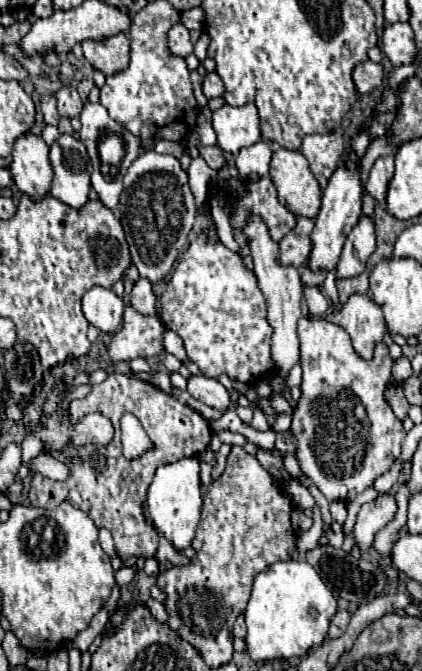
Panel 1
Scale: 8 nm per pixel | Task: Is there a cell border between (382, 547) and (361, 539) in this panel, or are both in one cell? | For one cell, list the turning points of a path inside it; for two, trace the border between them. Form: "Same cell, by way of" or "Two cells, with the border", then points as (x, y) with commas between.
Two cells, with the border (371, 549), (375, 535), (381, 529), (384, 529), (388, 525), (388, 522), (391, 522), (394, 519), (394, 516), (396, 515), (398, 503), (394, 491)

